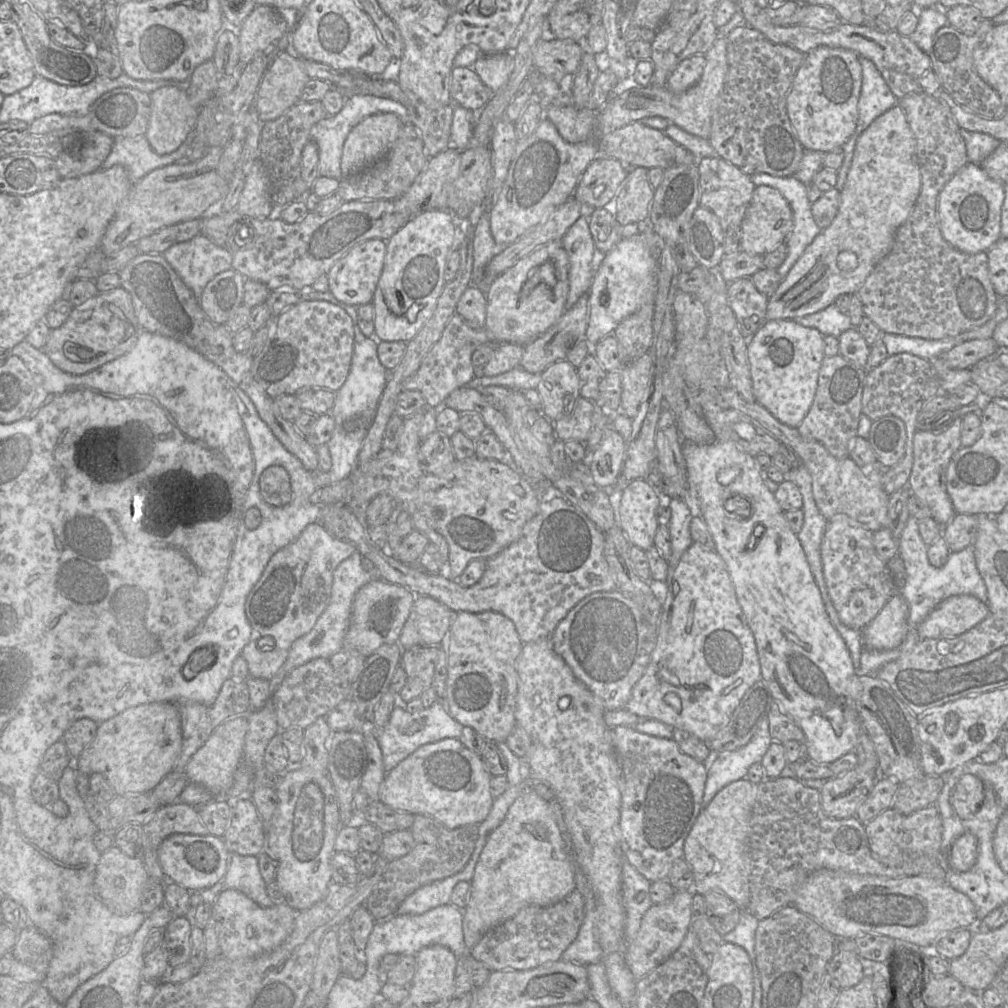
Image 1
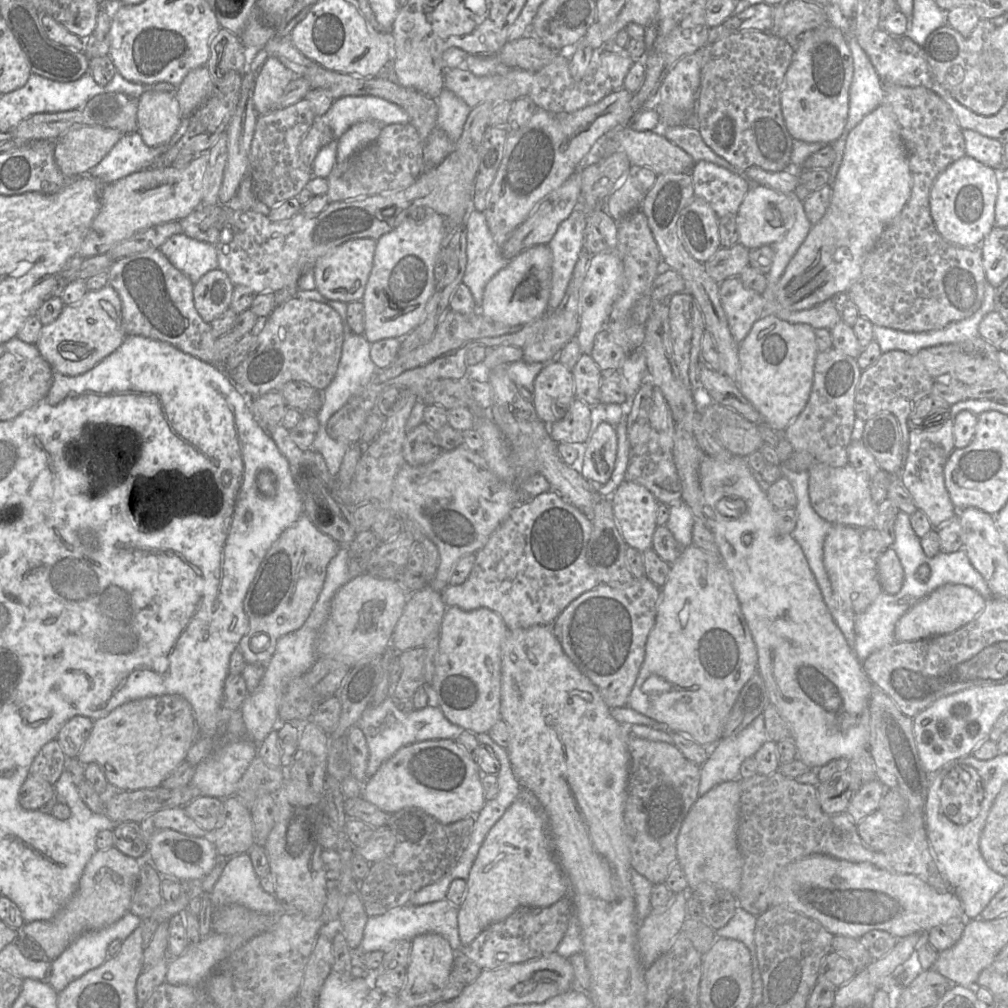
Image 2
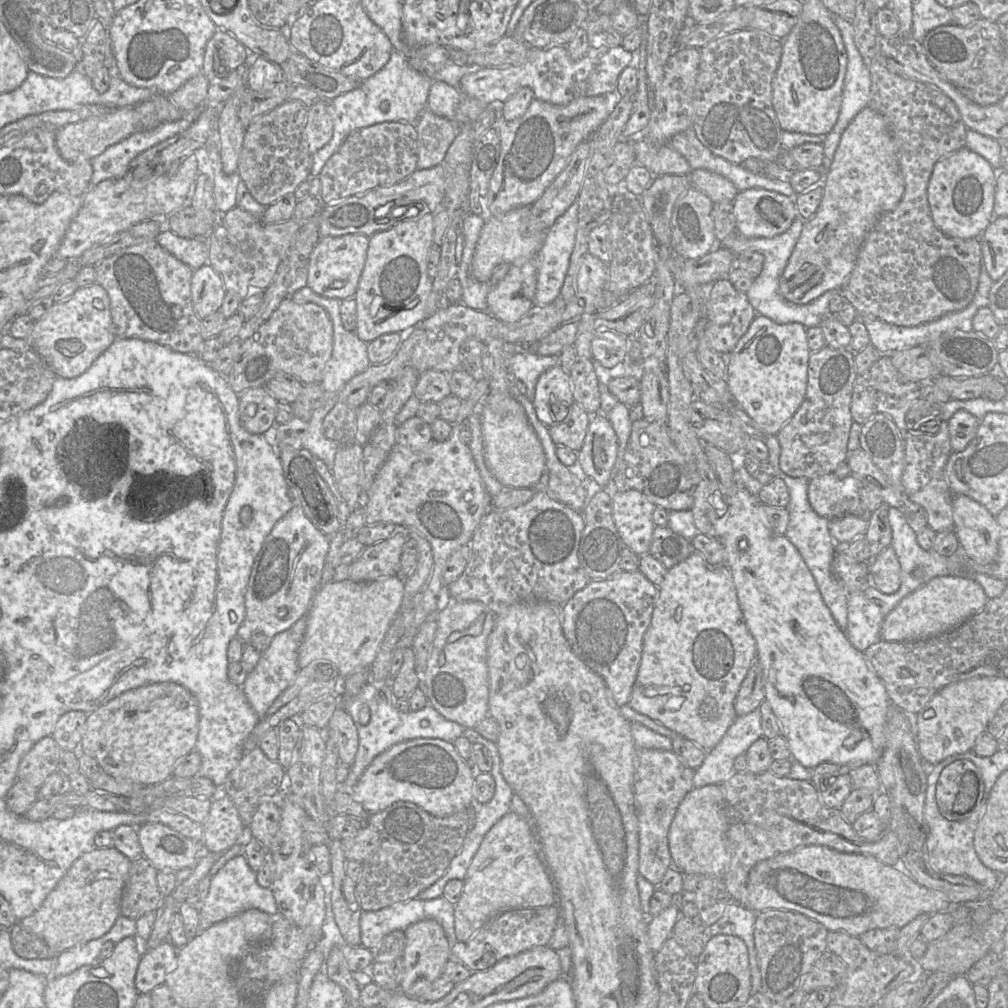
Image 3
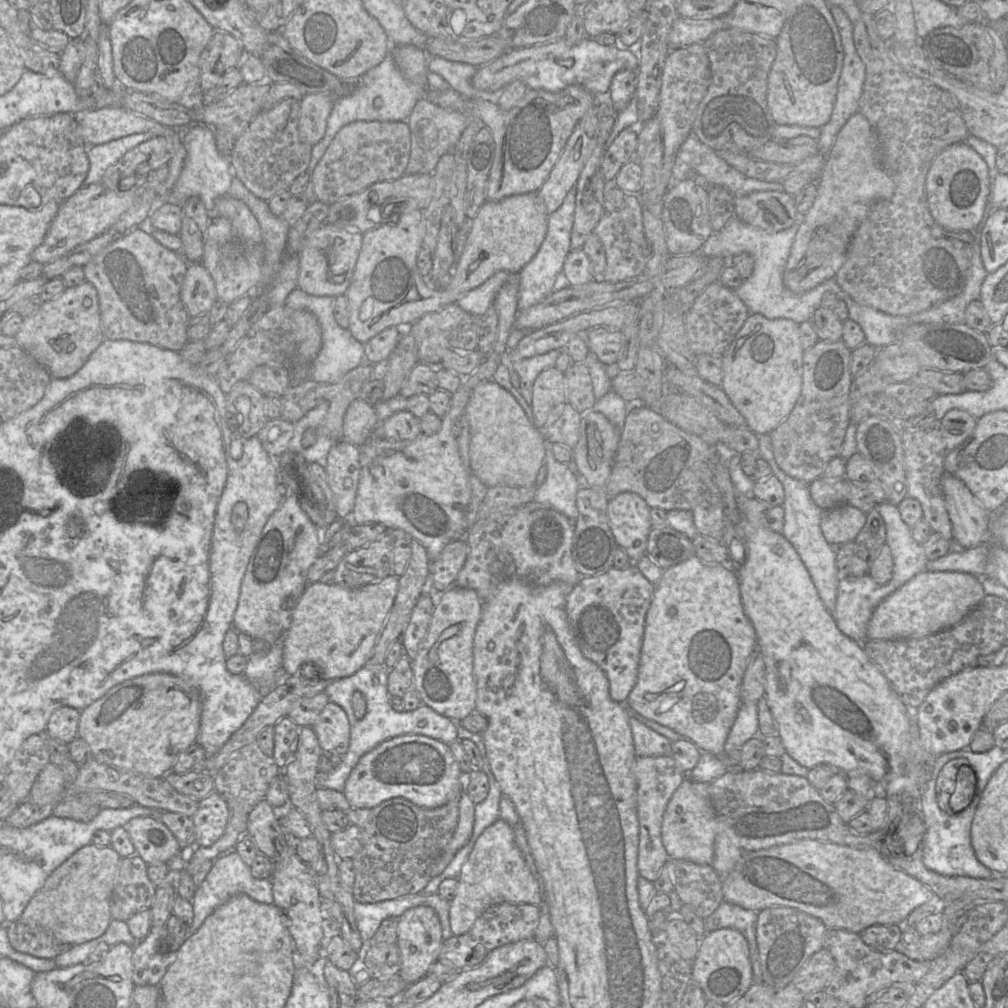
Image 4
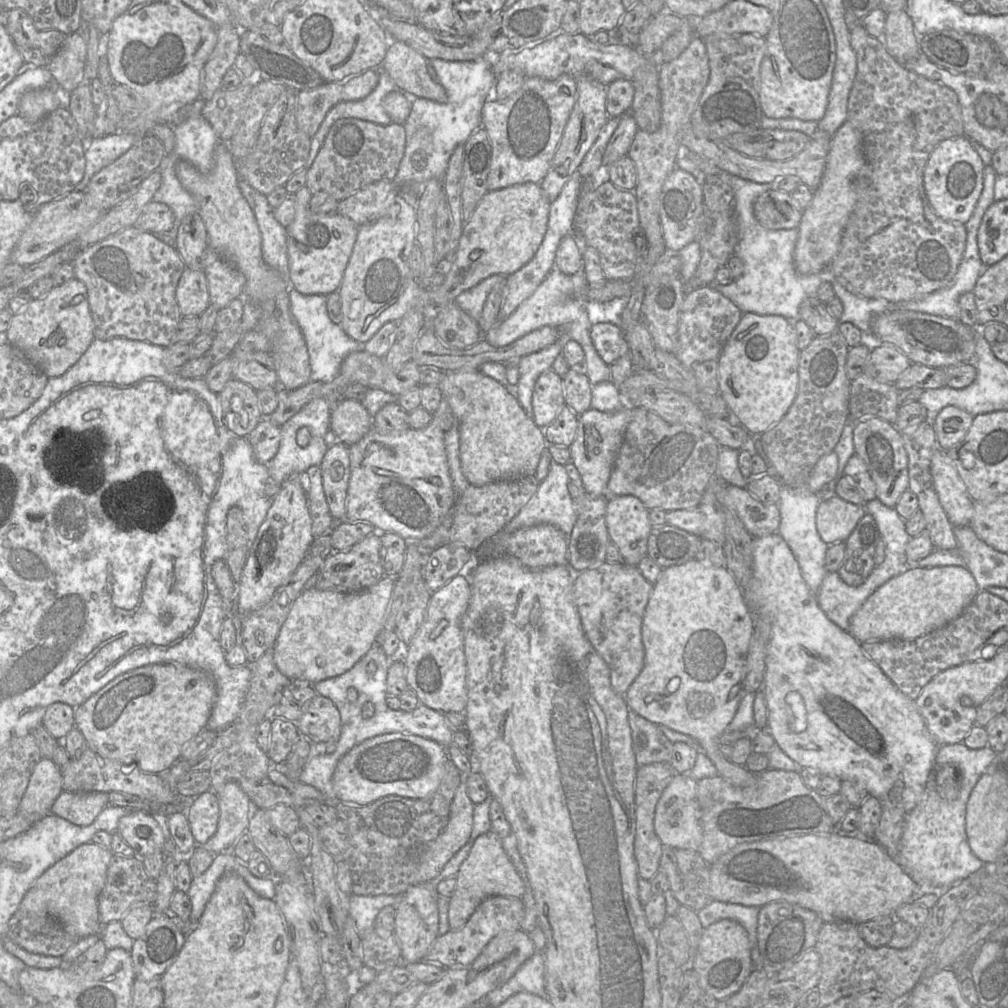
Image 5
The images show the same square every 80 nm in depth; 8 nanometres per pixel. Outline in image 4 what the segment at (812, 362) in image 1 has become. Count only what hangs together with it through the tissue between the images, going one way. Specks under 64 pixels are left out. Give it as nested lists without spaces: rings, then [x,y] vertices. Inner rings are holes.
[[[750,314],[722,356],[722,390],[756,435],[769,435],[794,410],[803,385],[803,355],[799,324]]]

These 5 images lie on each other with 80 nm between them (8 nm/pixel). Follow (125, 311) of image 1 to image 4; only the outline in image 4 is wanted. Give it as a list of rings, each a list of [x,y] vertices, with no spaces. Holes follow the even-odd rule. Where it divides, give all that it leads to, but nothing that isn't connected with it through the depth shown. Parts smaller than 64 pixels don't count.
[[[85,281],[78,286],[67,287],[58,297],[45,301],[33,315],[25,317],[14,337],[18,347],[32,356],[53,379],[63,379],[74,375],[105,340],[101,325],[98,292],[95,286]]]

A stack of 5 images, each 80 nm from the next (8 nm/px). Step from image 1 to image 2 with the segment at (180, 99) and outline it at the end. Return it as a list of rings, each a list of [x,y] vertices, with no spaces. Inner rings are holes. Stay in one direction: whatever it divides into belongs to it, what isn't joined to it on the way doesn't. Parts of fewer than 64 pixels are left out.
[[[148,91],[139,98],[137,131],[149,147],[167,143],[177,131],[182,118],[179,103],[171,92]]]

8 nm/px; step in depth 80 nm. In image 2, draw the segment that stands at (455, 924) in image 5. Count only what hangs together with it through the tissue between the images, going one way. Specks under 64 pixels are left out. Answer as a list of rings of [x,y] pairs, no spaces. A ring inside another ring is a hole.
[[[515,799],[506,809],[502,817],[495,823],[486,835],[476,859],[472,865],[469,876],[466,879],[467,890],[464,900],[458,908],[458,932],[462,946],[470,944],[486,927],[490,924],[501,921],[511,915],[519,907],[549,907],[564,897],[568,897],[568,887],[566,881],[552,858],[547,836],[547,824],[544,815],[539,815],[532,807],[521,799]]]

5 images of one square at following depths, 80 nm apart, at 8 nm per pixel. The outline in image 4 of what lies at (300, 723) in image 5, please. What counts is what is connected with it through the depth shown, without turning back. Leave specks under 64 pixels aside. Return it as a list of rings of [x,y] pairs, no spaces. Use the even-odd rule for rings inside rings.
[[[329,701],[311,726],[323,751],[343,756],[350,742],[350,724],[345,711]]]

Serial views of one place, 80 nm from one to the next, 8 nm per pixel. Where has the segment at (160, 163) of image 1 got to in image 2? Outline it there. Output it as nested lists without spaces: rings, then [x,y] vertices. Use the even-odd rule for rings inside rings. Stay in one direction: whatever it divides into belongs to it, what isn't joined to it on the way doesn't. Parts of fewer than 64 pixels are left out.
[[[190,116],[183,117],[171,139],[157,147],[147,146],[138,132],[124,134],[110,152],[88,172],[88,175],[107,184],[148,169],[159,156],[179,141],[189,125]]]

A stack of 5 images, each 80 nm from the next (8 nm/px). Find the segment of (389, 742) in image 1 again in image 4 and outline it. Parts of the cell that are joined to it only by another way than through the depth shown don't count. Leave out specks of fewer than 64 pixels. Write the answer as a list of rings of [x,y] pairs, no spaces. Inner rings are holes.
[[[370,659],[362,668],[360,668],[353,675],[345,678],[332,680],[325,688],[324,693],[328,696],[330,701],[338,704],[345,711],[348,717],[348,721],[350,724],[350,742],[347,752],[342,756],[341,762],[337,766],[333,767],[327,773],[320,773],[320,771],[318,772],[317,775],[318,787],[343,792],[346,780],[352,769],[356,766],[356,764],[360,760],[360,758],[367,752],[374,749],[377,745],[390,738],[400,735],[424,735],[433,739],[437,739],[448,745],[450,745],[452,742],[458,739],[458,733],[457,733],[458,724],[454,720],[448,717],[440,715],[427,705],[422,704],[413,711],[402,711],[402,712],[395,711],[390,705],[391,696],[388,693],[389,670],[390,668],[386,665],[386,663],[376,664],[372,663]],[[355,691],[361,692],[366,701],[366,713],[362,719],[357,719],[355,717],[354,710],[352,708],[351,697]]]

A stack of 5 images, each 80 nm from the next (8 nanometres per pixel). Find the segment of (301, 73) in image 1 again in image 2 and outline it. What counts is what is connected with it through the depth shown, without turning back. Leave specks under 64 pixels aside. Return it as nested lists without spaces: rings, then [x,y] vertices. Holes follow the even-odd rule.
[[[269,57],[255,78],[253,100],[259,115],[277,109],[287,85],[297,76],[276,57]]]

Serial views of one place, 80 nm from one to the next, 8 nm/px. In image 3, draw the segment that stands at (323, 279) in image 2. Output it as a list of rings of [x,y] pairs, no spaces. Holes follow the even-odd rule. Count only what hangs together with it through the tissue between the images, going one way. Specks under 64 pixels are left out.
[[[363,234],[320,238],[309,258],[307,287],[326,298],[337,298],[340,301],[354,298],[364,268],[368,245],[369,237]]]

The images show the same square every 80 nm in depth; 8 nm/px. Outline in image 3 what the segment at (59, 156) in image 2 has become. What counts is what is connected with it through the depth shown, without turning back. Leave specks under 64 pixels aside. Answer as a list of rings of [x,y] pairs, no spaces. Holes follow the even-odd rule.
[[[118,107],[102,116],[90,117],[61,127],[56,131],[55,145],[66,161],[75,162],[79,157],[85,157],[91,161],[109,146],[140,131],[143,131],[142,123],[135,107]]]

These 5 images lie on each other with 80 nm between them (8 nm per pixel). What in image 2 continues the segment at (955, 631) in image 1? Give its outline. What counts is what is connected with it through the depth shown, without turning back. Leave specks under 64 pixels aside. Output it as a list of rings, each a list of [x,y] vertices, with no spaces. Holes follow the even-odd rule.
[[[946,584],[914,604],[896,623],[896,642],[923,640],[950,634],[970,623],[985,608],[986,600],[974,589],[958,584]]]

